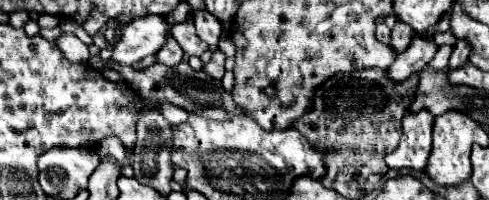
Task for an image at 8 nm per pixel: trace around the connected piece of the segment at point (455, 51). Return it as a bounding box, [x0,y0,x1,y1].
[450,40,470,70]

